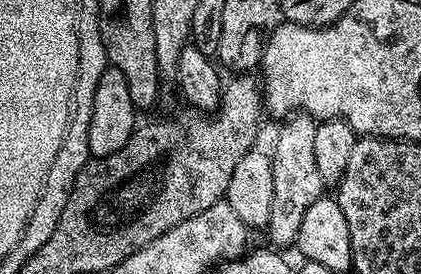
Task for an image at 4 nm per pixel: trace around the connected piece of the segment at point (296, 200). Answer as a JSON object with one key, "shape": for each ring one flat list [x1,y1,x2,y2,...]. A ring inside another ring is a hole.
{"shape":[[295,113,284,118,281,130,277,133,277,142,271,148,271,156,273,159,273,178,271,179,271,187,273,194,271,195,271,219,267,226,269,232,270,246,276,247,278,250,285,251,285,248,296,246,299,239,299,227,303,224,303,214,307,211,307,207,311,207,311,203,315,203,315,199,319,199,326,192,327,186,323,183,323,179,319,179,319,166,315,163,315,131,318,122,310,117,308,113]]}

